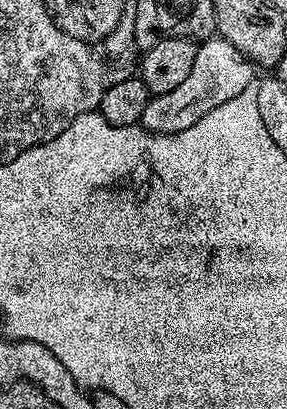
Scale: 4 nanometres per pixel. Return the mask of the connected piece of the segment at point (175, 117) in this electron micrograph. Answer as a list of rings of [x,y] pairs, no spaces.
[[[220,37],[204,40],[195,53],[195,66],[191,74],[176,89],[171,89],[171,93],[150,98],[147,109],[143,109],[140,126],[160,135],[183,133],[183,129],[191,129],[199,117],[207,117],[207,113],[223,105],[223,101],[239,97],[239,93],[243,93],[243,89],[254,82],[253,71],[254,64],[241,55],[239,49],[231,45],[231,41]]]

